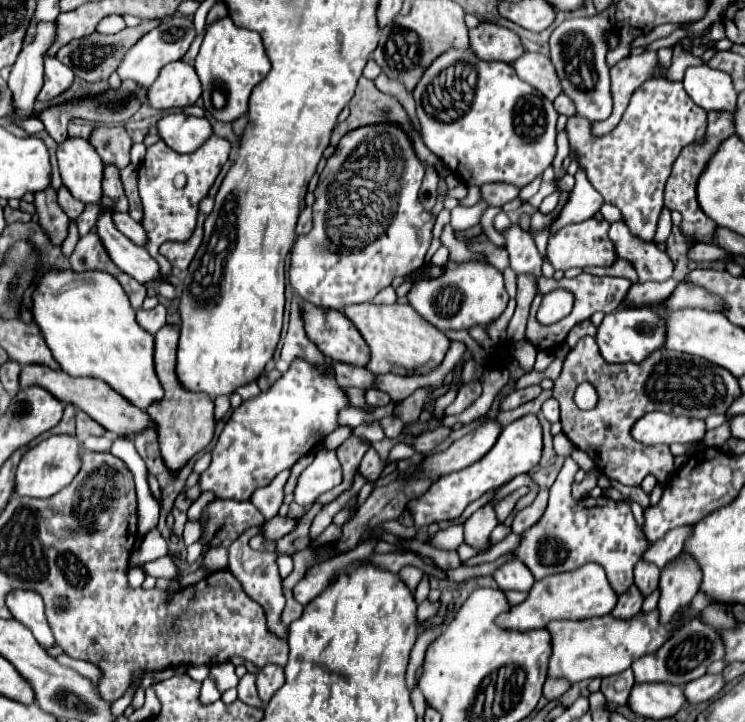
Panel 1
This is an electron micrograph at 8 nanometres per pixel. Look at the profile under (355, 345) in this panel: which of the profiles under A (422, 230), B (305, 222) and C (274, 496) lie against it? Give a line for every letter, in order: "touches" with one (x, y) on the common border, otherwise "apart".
A: touches (321, 306)
B: apart
C: apart

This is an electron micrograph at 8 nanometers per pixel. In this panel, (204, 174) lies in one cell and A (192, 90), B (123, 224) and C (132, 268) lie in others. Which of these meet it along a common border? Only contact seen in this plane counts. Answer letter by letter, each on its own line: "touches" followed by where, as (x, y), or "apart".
A: apart
B: touches (146, 233)
C: touches (156, 262)

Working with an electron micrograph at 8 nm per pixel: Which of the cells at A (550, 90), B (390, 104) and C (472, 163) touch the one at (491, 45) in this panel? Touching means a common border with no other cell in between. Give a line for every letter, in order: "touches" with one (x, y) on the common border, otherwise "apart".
A: touches (517, 58)
B: apart
C: touches (488, 60)

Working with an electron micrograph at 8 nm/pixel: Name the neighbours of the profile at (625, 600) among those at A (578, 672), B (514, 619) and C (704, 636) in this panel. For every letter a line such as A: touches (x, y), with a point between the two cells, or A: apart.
A: touches (622, 618)
B: touches (615, 605)
C: apart

